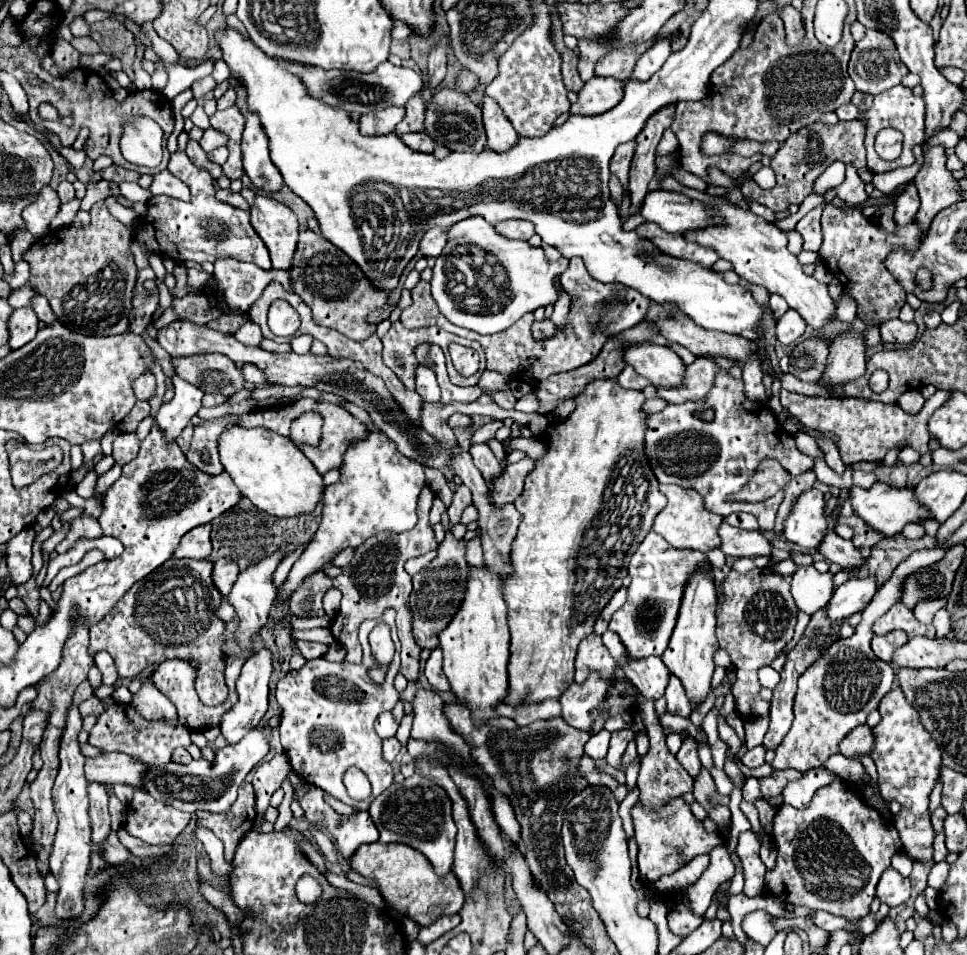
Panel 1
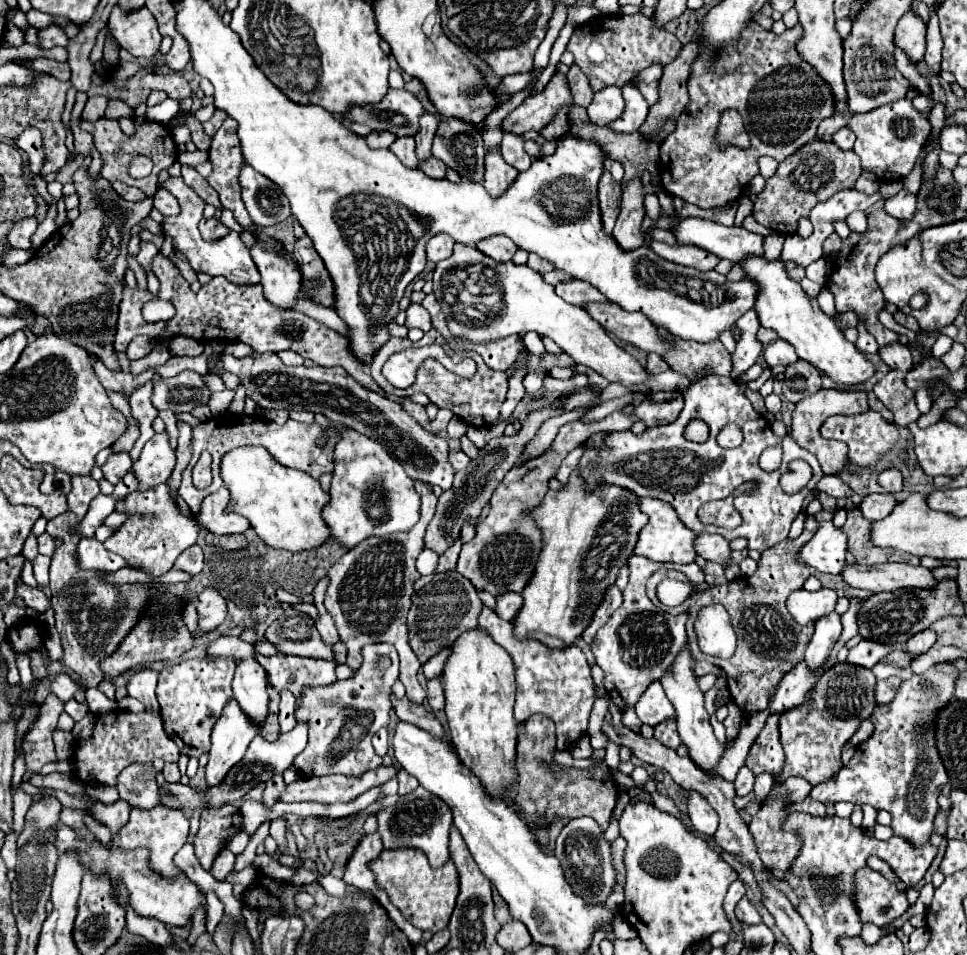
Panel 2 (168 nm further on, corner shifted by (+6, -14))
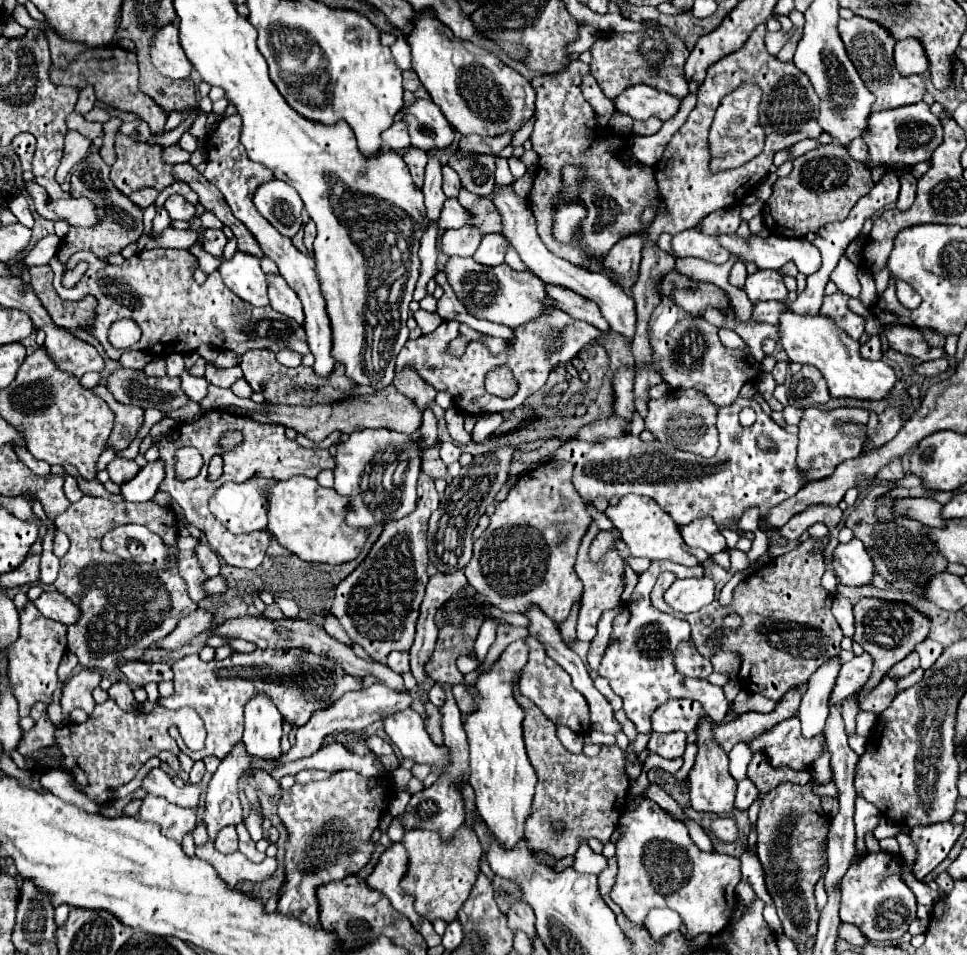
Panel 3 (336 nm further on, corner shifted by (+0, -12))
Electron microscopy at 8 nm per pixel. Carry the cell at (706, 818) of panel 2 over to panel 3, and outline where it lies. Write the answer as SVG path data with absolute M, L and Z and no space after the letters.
M728 816L714 820L712 826L710 826L710 830L712 830L712 834L714 834L718 840L722 840L722 842L736 842L736 840L738 840L738 826L736 826L736 822L734 822L732 818L728 818Z

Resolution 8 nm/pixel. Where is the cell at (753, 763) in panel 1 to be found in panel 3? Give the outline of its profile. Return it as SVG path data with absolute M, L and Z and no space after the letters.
M742 780L738 782L738 792L736 792L736 808L738 810L748 810L752 806L752 802L758 798L758 788L754 784L750 784L750 780Z

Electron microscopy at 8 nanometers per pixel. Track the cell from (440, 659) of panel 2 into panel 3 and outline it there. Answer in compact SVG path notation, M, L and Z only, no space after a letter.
M530 636L530 638L526 638L526 642L530 646L530 658L528 658L528 664L522 668L519 691L524 696L528 696L542 710L542 714L548 720L552 720L554 724L568 726L576 734L588 732L590 720L588 720L586 698L572 686L570 676L550 656L546 656L546 650L542 648L542 644L536 638Z

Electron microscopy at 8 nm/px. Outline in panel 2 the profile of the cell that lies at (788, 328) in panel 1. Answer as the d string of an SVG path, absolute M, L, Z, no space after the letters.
M778 338L766 346L764 358L766 358L766 364L770 368L774 368L778 364L782 364L782 366L794 364L798 360L798 354L796 354L794 346L790 346L788 342L782 342L782 338Z

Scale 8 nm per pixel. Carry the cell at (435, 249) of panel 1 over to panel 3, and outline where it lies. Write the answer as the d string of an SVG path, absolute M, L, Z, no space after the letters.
M458 228L446 230L442 236L442 250L448 256L474 256L478 244L482 240L482 232L478 228Z

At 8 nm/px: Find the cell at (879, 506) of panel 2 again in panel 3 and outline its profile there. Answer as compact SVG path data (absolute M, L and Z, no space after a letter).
M900 498L894 502L894 510L908 514L910 518L914 518L930 528L944 528L946 526L944 518L940 516L942 504L936 502L934 498L930 498L930 500L928 498Z

